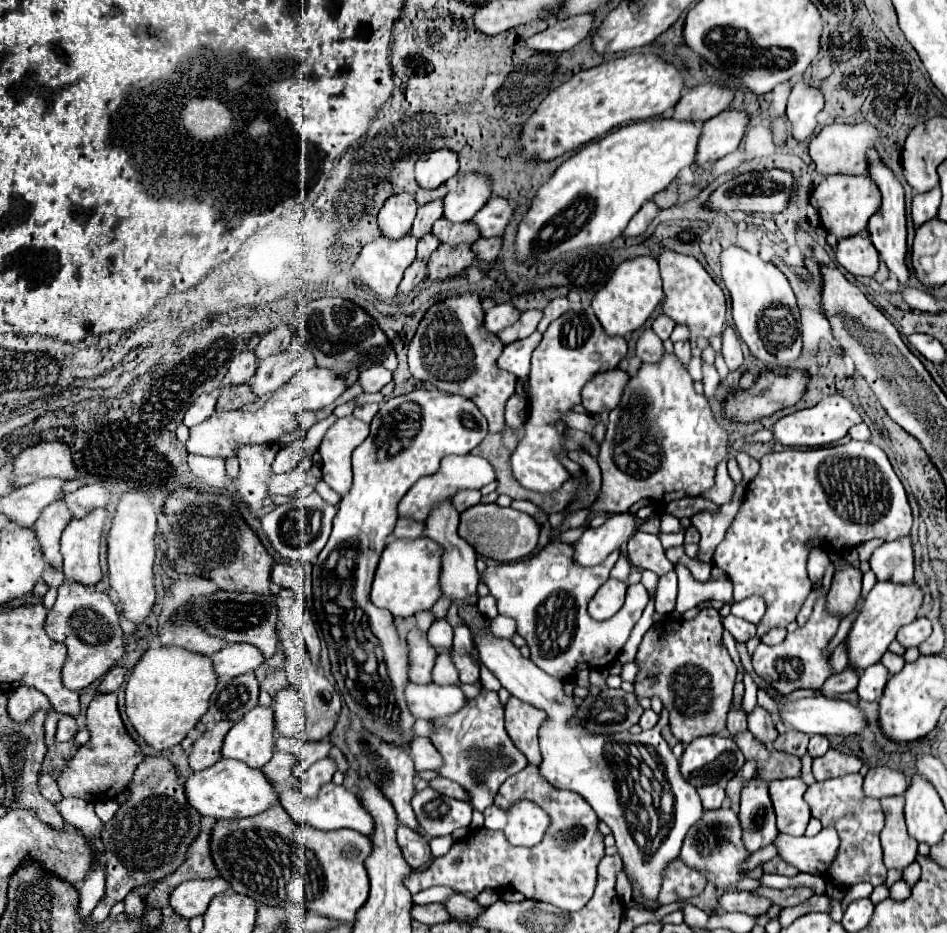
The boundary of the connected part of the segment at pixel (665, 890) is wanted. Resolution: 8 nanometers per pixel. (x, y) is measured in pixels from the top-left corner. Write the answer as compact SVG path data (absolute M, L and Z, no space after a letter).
M676 858L662 872L662 890L656 900L644 898L634 882L632 882L632 896L640 898L642 906L654 910L658 906L676 902L680 898L698 896L704 890L704 886L706 886L706 876L702 876L702 872L694 872L694 868L688 868L688 876L686 876L686 864L682 864L682 860Z

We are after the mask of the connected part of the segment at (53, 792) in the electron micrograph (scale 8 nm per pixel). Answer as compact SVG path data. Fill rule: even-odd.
M40 774L38 778L38 786L40 786L40 794L50 800L52 804L58 804L62 800L62 792L56 784L56 780L50 776L50 774Z

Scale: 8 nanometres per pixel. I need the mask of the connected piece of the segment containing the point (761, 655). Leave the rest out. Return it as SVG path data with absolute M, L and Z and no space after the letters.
M820 598L814 606L814 612L810 614L808 622L802 628L796 628L792 634L784 638L782 644L766 646L758 644L752 654L752 666L760 678L764 678L768 684L772 684L778 692L790 694L798 688L818 688L824 684L824 680L830 676L828 658L822 656L822 650L826 648L828 640L836 634L840 624L838 616L828 616L824 610L824 598Z

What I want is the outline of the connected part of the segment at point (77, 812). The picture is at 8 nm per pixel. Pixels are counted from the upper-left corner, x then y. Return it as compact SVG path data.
M64 798L58 804L58 812L62 814L66 824L78 828L86 838L92 838L96 848L102 852L102 842L100 842L102 820L98 820L92 802L86 802L82 798Z

